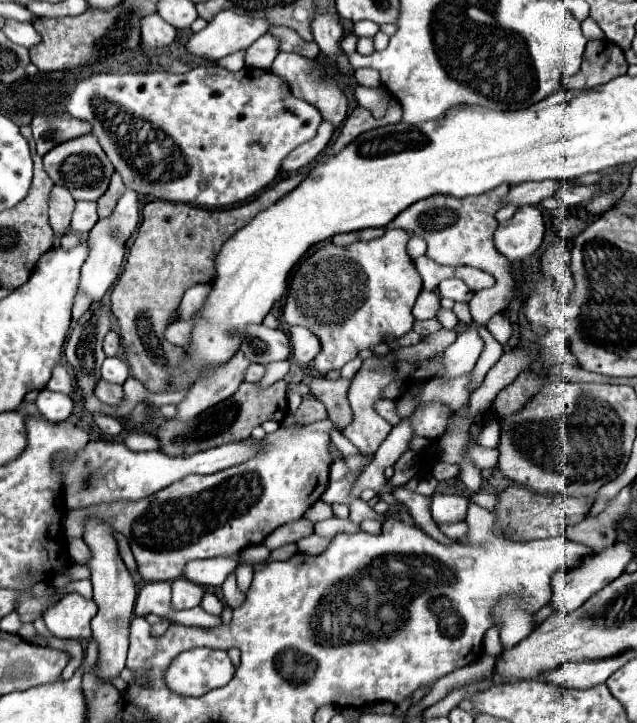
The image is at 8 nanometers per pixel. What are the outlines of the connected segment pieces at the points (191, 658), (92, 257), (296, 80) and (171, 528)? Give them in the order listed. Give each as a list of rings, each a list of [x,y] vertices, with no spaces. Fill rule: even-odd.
[[[192,648],[174,660],[164,680],[184,696],[202,696],[214,688],[226,686],[234,676],[234,666],[224,650]]]
[[[126,190],[126,194],[118,200],[114,212],[108,218],[100,218],[96,222],[96,226],[90,230],[88,234],[88,244],[90,244],[90,252],[88,258],[82,266],[82,276],[80,276],[80,290],[84,290],[88,296],[92,296],[94,302],[98,302],[106,290],[114,284],[114,280],[120,274],[120,266],[126,254],[126,240],[128,236],[134,232],[134,228],[138,226],[138,194],[134,190]]]
[[[278,52],[274,64],[272,64],[272,70],[278,74],[278,76],[284,76],[284,80],[288,82],[290,86],[290,92],[294,92],[294,96],[298,96],[300,100],[306,100],[308,104],[314,104],[320,112],[322,112],[322,120],[330,120],[330,124],[334,124],[334,128],[338,128],[342,124],[342,120],[346,118],[346,96],[342,94],[340,90],[340,84],[338,84],[338,78],[336,76],[324,76],[324,78],[318,78],[312,74],[314,70],[314,64],[316,60],[310,60],[310,58],[304,58],[300,54],[290,54],[290,52]]]
[[[330,420],[314,422],[310,426],[292,428],[292,430],[278,428],[274,434],[266,436],[266,450],[244,464],[238,464],[238,466],[232,466],[232,468],[226,468],[208,476],[190,474],[162,488],[162,492],[156,492],[154,496],[148,496],[136,502],[118,500],[114,504],[98,504],[86,510],[68,512],[64,516],[64,532],[72,538],[78,538],[82,536],[82,522],[88,516],[106,520],[116,532],[122,532],[128,538],[134,558],[138,562],[138,572],[142,574],[144,580],[148,582],[170,580],[172,582],[182,576],[182,568],[190,560],[234,556],[246,546],[262,544],[264,538],[274,528],[302,518],[304,510],[308,510],[316,500],[320,500],[322,492],[328,486],[328,470],[330,470],[328,432],[334,428],[336,426]]]

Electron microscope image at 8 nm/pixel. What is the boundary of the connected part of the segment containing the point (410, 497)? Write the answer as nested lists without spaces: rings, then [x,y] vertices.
[[[398,486],[398,488],[392,492],[392,496],[396,498],[396,502],[402,502],[402,504],[408,506],[408,510],[410,510],[414,522],[416,522],[426,534],[430,534],[434,540],[438,540],[438,542],[442,542],[442,544],[452,544],[452,542],[454,542],[454,540],[450,540],[448,536],[444,536],[444,532],[434,524],[434,520],[432,520],[432,516],[430,516],[430,508],[428,508],[428,506],[430,506],[430,498],[428,498],[428,496],[422,496],[422,494],[418,494],[418,492],[410,492],[410,490],[402,488],[402,486]]]

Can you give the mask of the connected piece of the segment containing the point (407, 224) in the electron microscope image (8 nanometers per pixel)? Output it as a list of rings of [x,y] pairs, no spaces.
[[[502,184],[502,186],[494,188],[494,192],[486,192],[482,196],[468,198],[468,200],[456,200],[450,196],[430,196],[410,208],[406,208],[404,212],[400,212],[386,226],[386,228],[402,228],[416,236],[422,236],[428,244],[426,256],[430,260],[436,260],[438,264],[474,266],[474,268],[490,272],[496,278],[494,286],[475,292],[470,300],[470,314],[482,326],[486,326],[494,314],[504,310],[504,306],[508,304],[506,300],[512,298],[514,280],[510,274],[510,262],[504,260],[504,256],[500,256],[496,252],[494,242],[492,242],[492,234],[498,226],[498,220],[494,214],[504,206],[502,200],[506,198],[508,190],[510,190],[510,186]]]

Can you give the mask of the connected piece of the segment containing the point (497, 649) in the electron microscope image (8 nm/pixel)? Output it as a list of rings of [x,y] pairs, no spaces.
[[[491,627],[486,631],[483,639],[483,647],[487,655],[498,656],[501,654],[502,644],[497,628]]]

